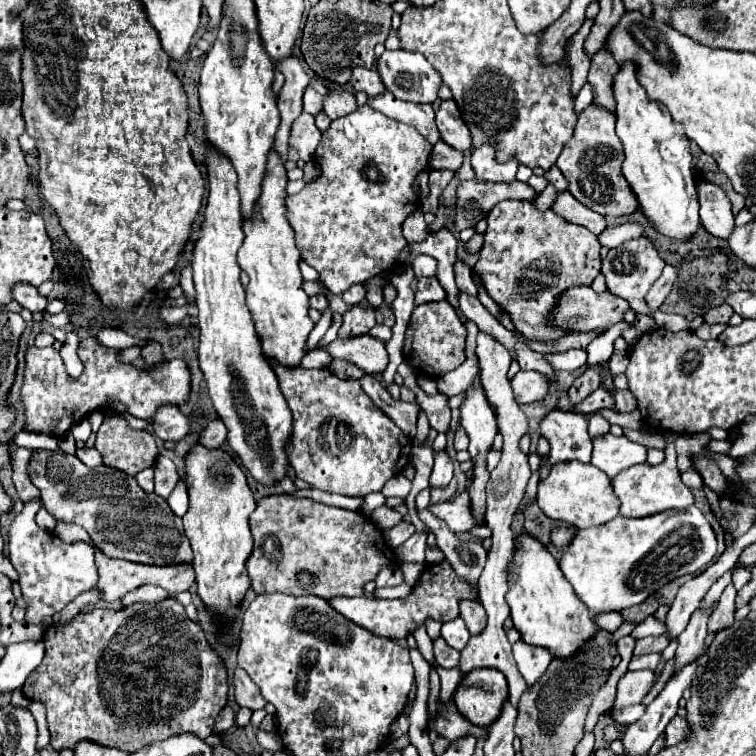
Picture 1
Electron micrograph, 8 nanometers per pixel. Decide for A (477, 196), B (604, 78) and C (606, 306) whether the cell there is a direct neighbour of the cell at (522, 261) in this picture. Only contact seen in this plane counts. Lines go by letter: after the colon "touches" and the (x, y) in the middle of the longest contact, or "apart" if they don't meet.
A: touches (506, 200)
B: apart
C: touches (557, 301)

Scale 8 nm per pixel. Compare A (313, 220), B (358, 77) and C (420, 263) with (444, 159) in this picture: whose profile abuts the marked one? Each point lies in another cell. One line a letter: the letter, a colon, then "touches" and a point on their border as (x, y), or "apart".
A: touches (428, 156)
B: apart
C: apart

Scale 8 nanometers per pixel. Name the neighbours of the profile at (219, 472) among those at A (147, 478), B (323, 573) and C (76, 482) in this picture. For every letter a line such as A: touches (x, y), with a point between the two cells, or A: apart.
A: apart
B: touches (252, 546)
C: touches (188, 539)

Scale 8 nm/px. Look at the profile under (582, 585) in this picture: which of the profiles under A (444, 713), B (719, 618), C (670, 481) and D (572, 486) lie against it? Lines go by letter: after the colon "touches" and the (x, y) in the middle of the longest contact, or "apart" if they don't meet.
A: apart
B: apart
C: touches (655, 513)
D: touches (599, 524)

